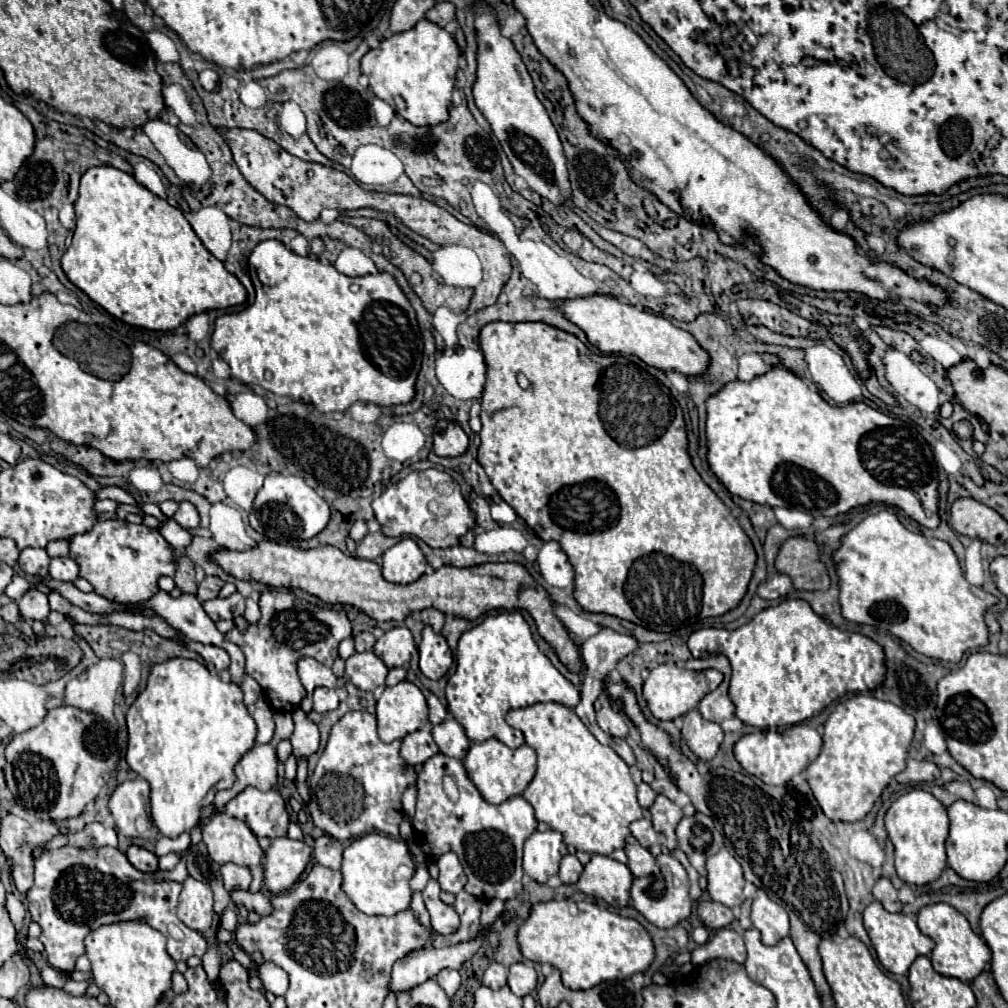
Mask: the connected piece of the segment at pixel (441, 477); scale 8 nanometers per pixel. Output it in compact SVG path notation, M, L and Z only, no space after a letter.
M436 468L412 472L400 482L388 486L382 496L372 502L372 508L386 536L416 536L432 548L456 546L460 536L476 524L474 512L462 498L458 482Z

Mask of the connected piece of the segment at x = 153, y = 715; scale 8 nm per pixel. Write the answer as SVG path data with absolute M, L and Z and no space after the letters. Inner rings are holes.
M170 658L152 666L148 686L130 706L126 722L126 762L134 772L148 780L152 788L152 822L166 838L176 838L196 826L208 790L216 782L234 776L236 762L254 746L256 738L256 724L242 702L242 690L232 682L224 682L218 676L212 676L204 664L188 658Z

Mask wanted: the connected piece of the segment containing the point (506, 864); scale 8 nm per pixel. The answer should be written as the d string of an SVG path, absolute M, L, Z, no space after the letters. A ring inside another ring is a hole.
M438 752L428 758L418 774L418 804L412 818L414 840L428 856L438 860L446 852L454 852L464 868L468 884L464 890L478 900L510 900L522 892L522 846L536 830L534 808L524 796L512 796L494 806L488 804L476 786L468 780L460 760ZM452 778L458 788L458 800L452 802L444 792L444 780Z

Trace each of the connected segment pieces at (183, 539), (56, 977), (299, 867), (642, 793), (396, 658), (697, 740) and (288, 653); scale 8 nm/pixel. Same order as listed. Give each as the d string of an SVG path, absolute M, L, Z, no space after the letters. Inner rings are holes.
M172 518L168 520L168 524L162 526L162 536L166 538L166 542L178 550L178 552L184 552L184 548L192 542L192 534L184 528L180 528Z
M46 966L46 968L42 970L42 980L44 980L46 984L52 984L52 986L56 986L56 988L62 988L68 978L66 978L64 972L60 972L60 970L52 968L52 966Z
M276 838L266 848L264 864L264 886L268 892L278 894L288 890L310 862L312 848L304 840Z
M634 768L634 772L632 772L632 776L636 778L636 786L638 786L638 802L640 802L640 806L642 808L648 808L648 804L652 804L652 800L658 796L648 784L644 784L642 780L640 780L640 772Z
M396 626L384 632L384 636L378 638L374 644L374 654L388 668L400 668L408 664L414 652L416 652L416 644L414 644L412 632L406 626Z
M692 710L684 716L682 740L688 744L696 758L710 762L724 740L724 732L720 724L704 720L698 710Z
M266 588L260 594L260 612L262 616L256 624L248 624L244 632L232 628L224 638L240 646L246 656L246 674L262 686L270 706L276 712L294 712L306 696L296 672L296 662L304 656L312 656L318 662L334 662L338 644L352 634L352 622L344 610L320 608L282 588Z

